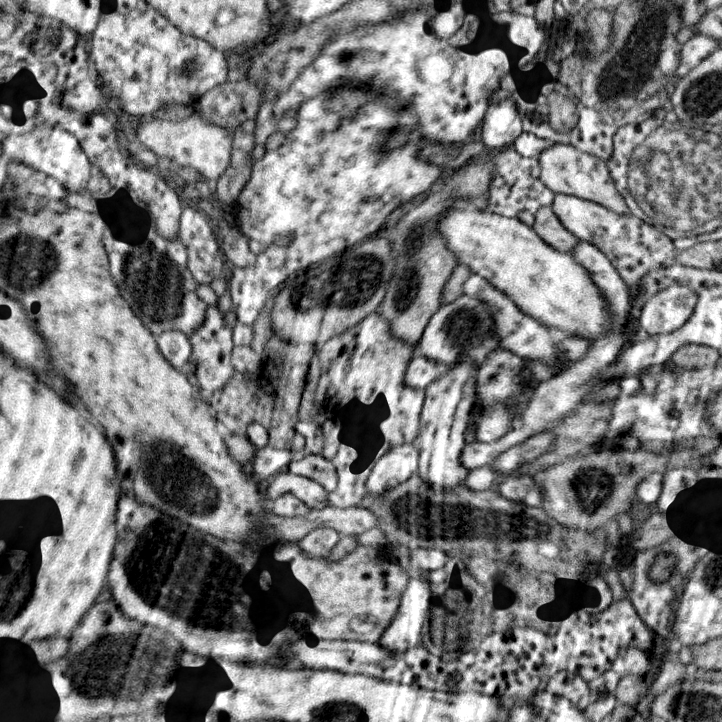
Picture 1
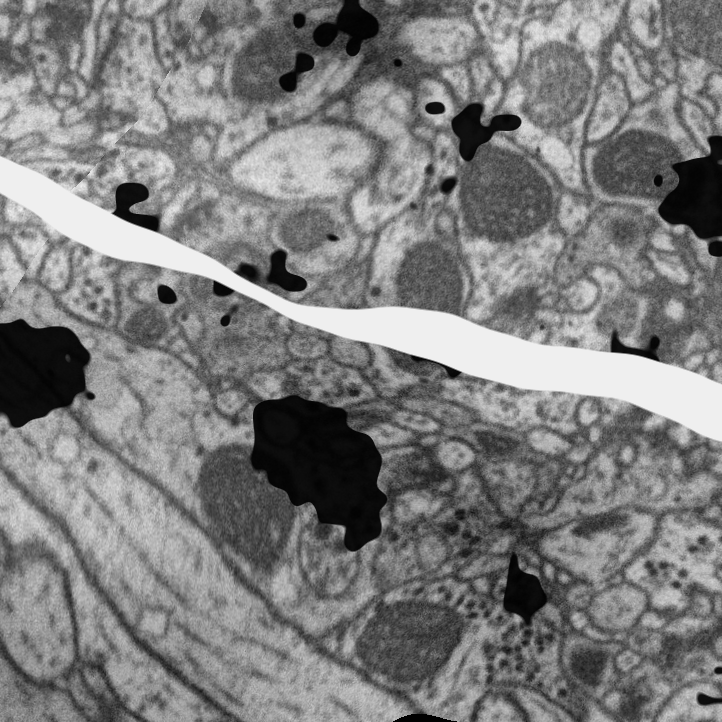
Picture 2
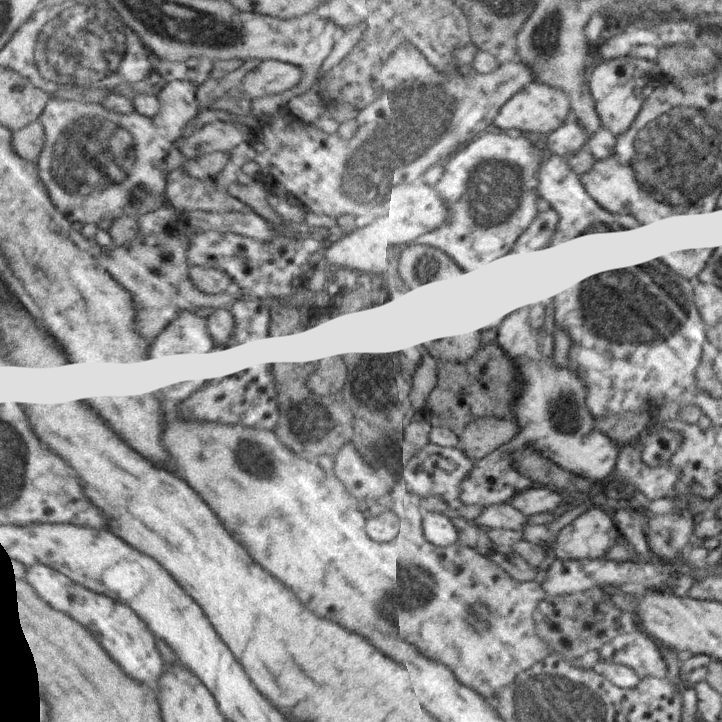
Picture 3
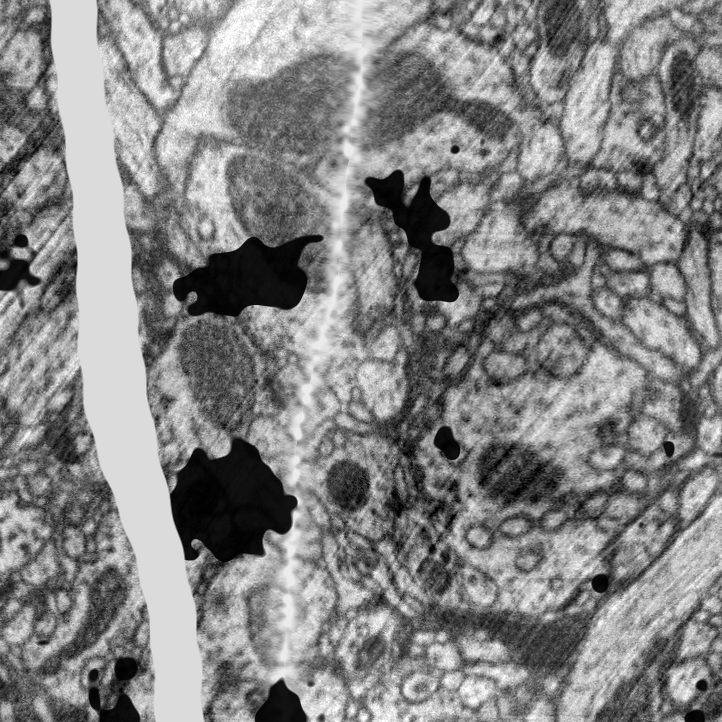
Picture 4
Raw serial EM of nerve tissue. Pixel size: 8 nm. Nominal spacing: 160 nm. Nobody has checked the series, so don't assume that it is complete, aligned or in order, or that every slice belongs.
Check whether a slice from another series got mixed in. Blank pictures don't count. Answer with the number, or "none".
4

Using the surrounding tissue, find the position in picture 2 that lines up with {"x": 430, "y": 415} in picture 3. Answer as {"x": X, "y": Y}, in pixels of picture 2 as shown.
{"x": 293, "y": 327}

